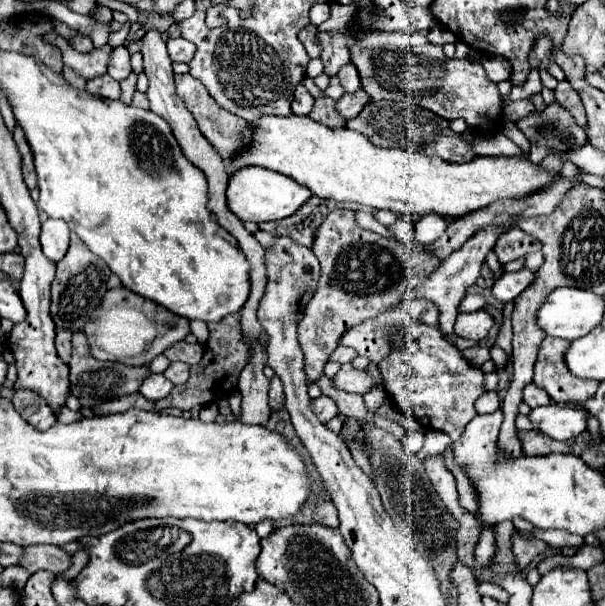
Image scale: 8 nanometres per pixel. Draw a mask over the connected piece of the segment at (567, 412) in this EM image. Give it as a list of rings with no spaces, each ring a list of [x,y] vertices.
[[[559,405],[537,407],[529,415],[531,423],[551,439],[569,441],[587,431],[587,411]]]

